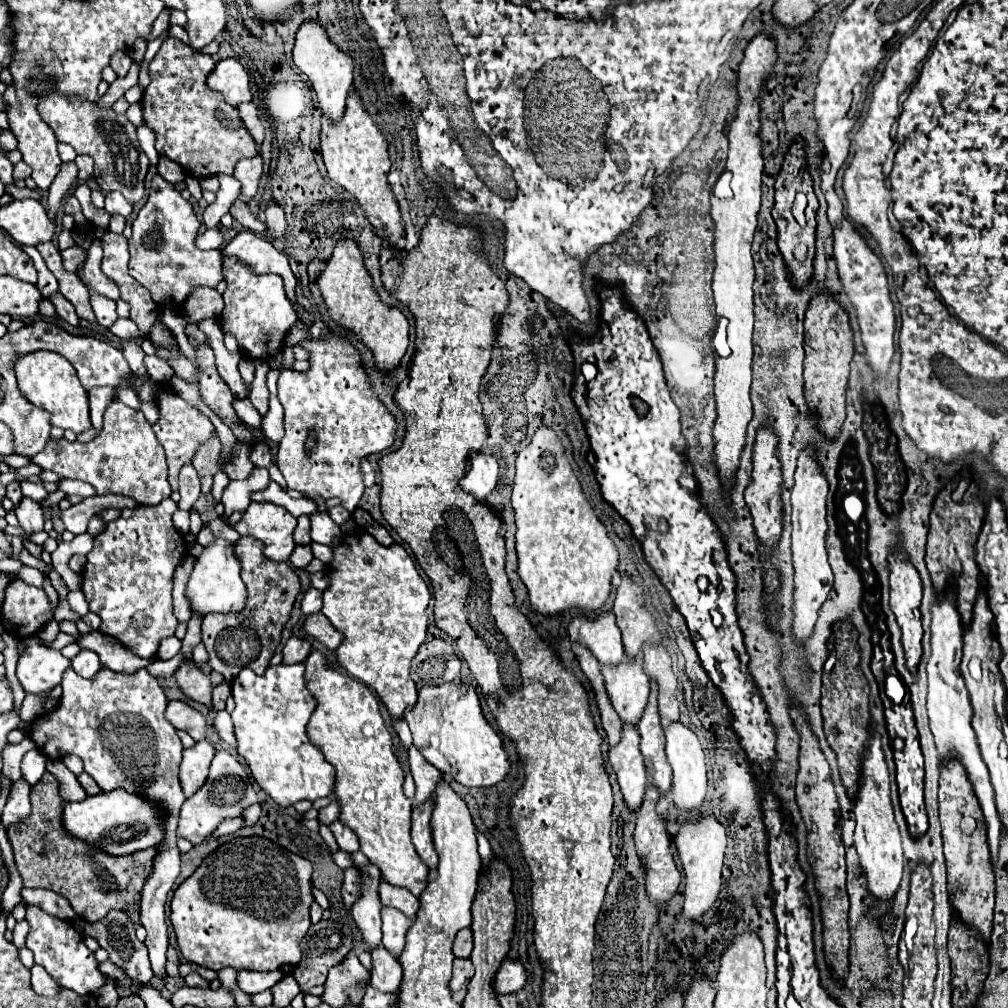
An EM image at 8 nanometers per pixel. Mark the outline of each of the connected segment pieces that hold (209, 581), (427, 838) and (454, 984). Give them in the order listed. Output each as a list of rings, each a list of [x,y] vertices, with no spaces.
[[[215,539],[203,549],[197,557],[197,563],[191,571],[185,597],[191,603],[191,613],[197,613],[201,619],[209,613],[237,613],[247,605],[247,589],[239,577],[241,565],[233,553],[233,545],[225,539]]]
[[[425,801],[419,807],[413,809],[413,823],[411,823],[411,841],[415,845],[417,855],[421,857],[421,861],[425,861],[425,865],[429,867],[429,871],[437,869],[437,853],[433,847],[433,839],[431,839],[431,827],[429,827],[429,819],[431,819],[431,811],[433,811],[433,803]]]
[[[455,958],[453,961],[451,981],[449,981],[449,989],[452,992],[459,991],[467,983],[467,979],[473,977],[473,973],[475,973],[475,969],[471,965],[470,958]]]

